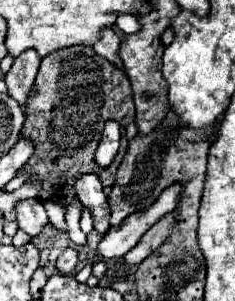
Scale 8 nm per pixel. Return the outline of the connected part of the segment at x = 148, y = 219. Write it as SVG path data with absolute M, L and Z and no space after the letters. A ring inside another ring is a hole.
M169 186L161 196L145 210L129 214L119 226L111 226L111 230L103 236L103 240L97 246L99 258L119 258L129 252L139 238L167 212L171 212L177 206L177 200L181 198L183 186Z

